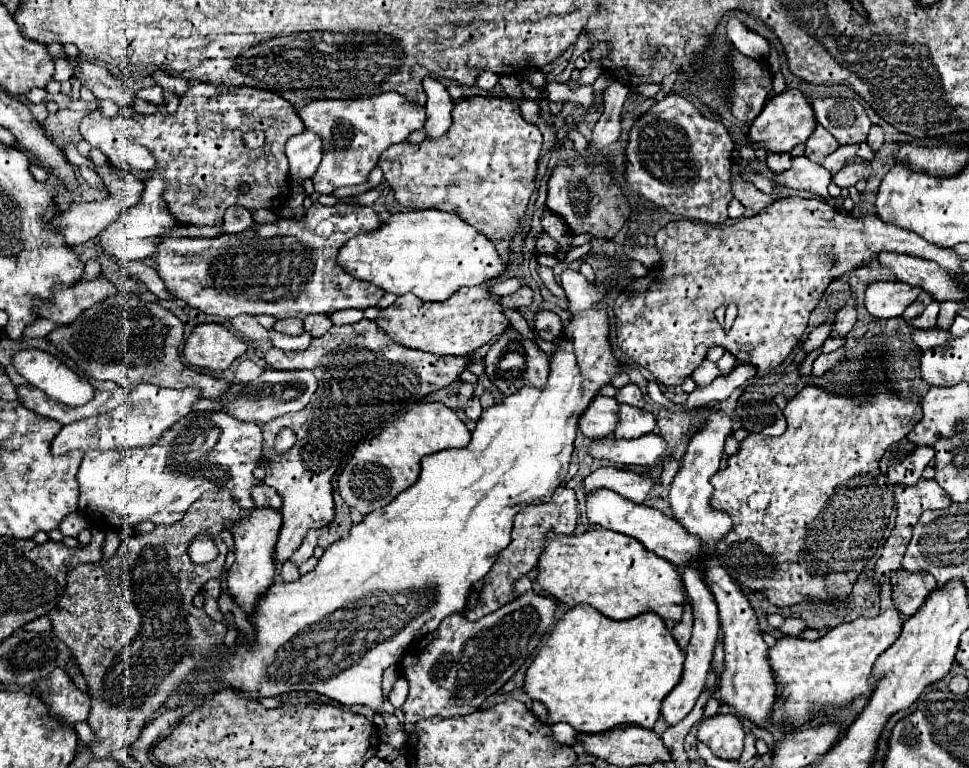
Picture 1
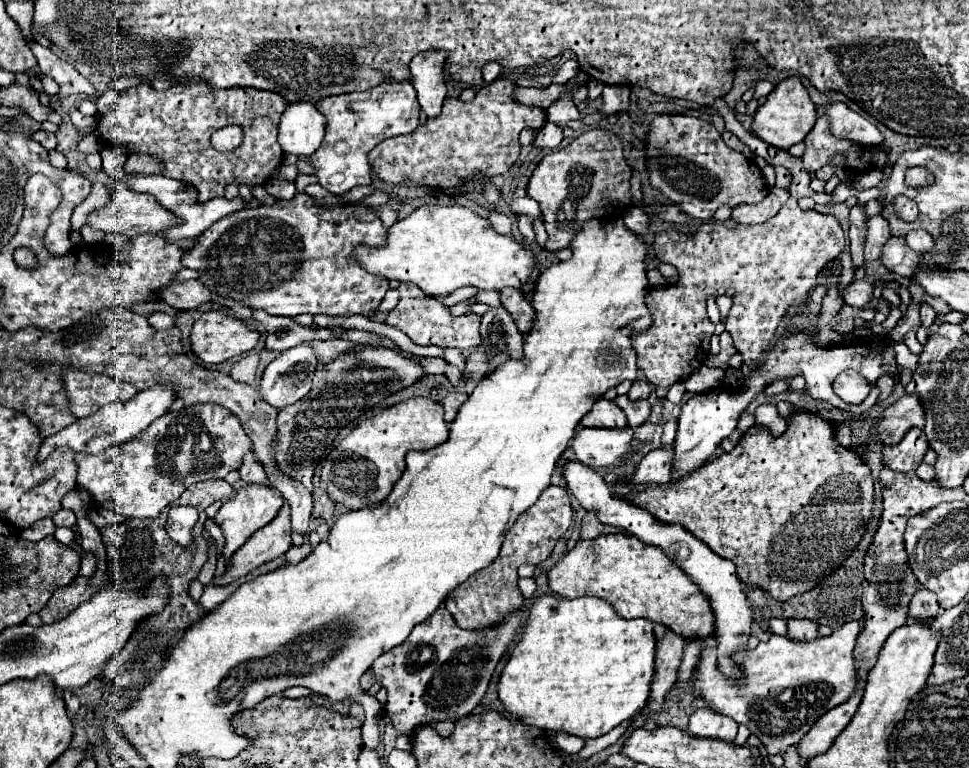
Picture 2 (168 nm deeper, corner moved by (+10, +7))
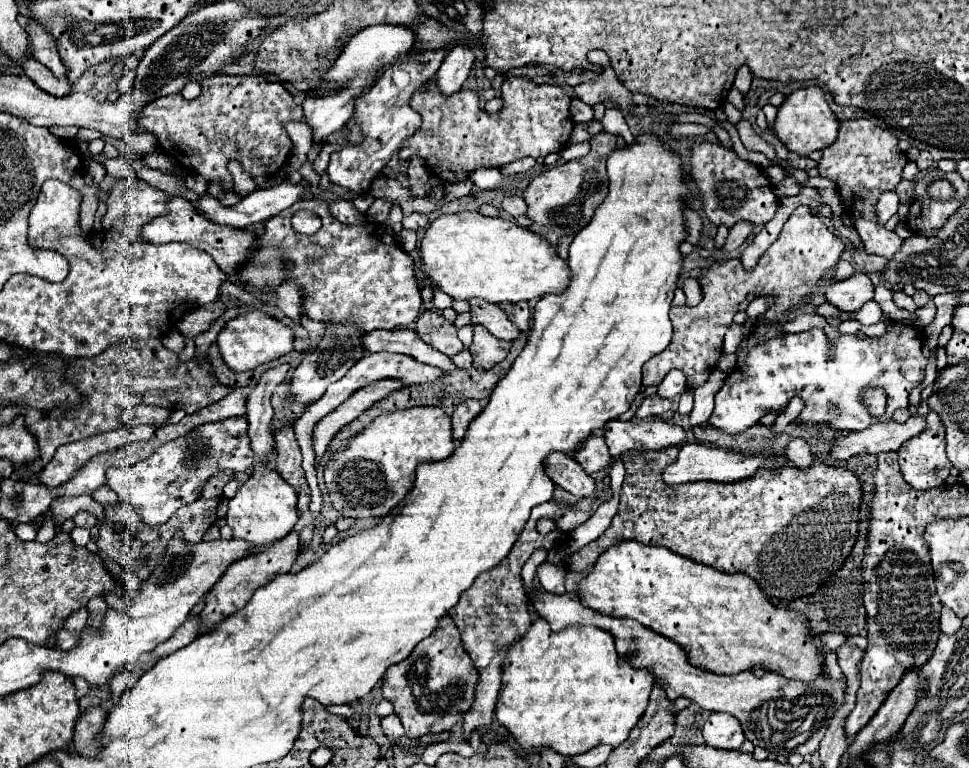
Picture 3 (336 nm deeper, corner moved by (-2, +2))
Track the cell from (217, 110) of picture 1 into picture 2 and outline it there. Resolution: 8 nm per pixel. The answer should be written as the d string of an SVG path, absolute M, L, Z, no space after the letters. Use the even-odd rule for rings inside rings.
M186 79L186 81L174 83L168 91L156 91L148 83L142 83L138 87L132 87L120 93L120 99L114 111L108 113L106 117L100 117L98 135L102 139L110 139L116 147L120 147L126 153L144 153L154 157L162 165L164 175L192 185L198 193L198 199L208 201L212 197L222 197L224 187L228 185L256 187L256 185L264 185L270 179L270 175L282 163L282 157L284 157L276 141L278 123L280 123L280 115L284 113L284 107L286 107L286 101L280 95L272 91L252 89L252 87L210 89L204 81ZM226 125L240 125L240 127L246 127L246 131L244 131L244 141L238 149L222 153L210 145L210 135L218 127L226 127Z

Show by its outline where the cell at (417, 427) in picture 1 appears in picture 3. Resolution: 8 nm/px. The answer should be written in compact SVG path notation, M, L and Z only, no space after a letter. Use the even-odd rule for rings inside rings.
M408 408L380 414L324 466L330 502L348 518L388 516L392 508L404 500L406 492L412 490L416 466L422 462L444 460L454 450L456 442L452 438L450 416L442 408Z

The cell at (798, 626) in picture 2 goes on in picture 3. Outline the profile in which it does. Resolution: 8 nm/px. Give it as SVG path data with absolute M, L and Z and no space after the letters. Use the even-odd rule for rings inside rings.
M826 632L826 634L820 634L820 640L826 648L830 650L836 650L840 644L846 642L846 636L844 634L836 634L836 632Z

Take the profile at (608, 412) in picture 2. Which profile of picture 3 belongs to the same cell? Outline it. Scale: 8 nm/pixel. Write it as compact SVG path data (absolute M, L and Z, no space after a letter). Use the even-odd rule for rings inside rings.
M610 420L604 438L612 452L612 458L616 458L628 450L648 452L680 446L686 442L686 432L682 426L664 420L642 420L640 424Z

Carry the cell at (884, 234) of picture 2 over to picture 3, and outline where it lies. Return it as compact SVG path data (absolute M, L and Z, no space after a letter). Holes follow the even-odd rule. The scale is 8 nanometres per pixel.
M846 120L840 124L840 134L836 142L824 148L822 154L824 156L818 162L818 172L822 178L836 182L844 212L852 216L854 228L864 242L864 250L868 254L892 258L902 240L878 222L874 206L884 192L896 190L898 182L902 180L902 170L908 164L906 152L898 148L898 138L888 130L878 128L870 120Z

